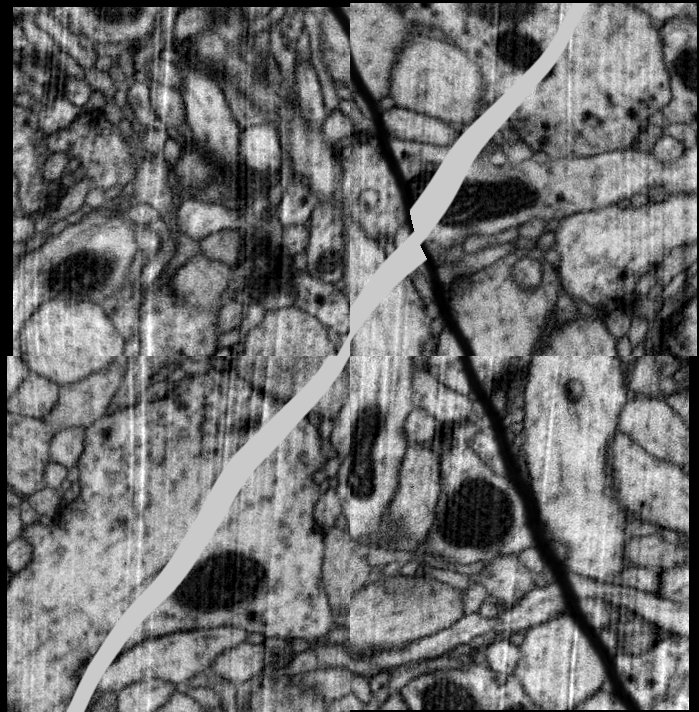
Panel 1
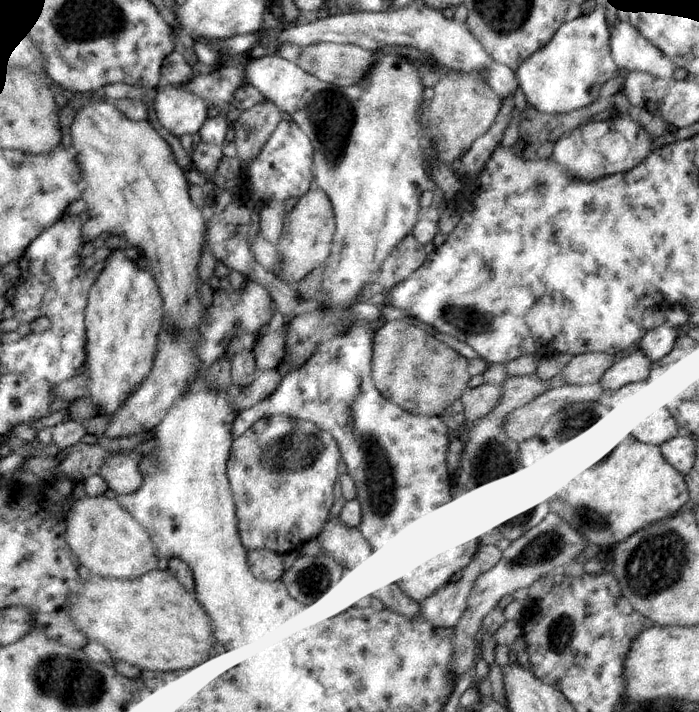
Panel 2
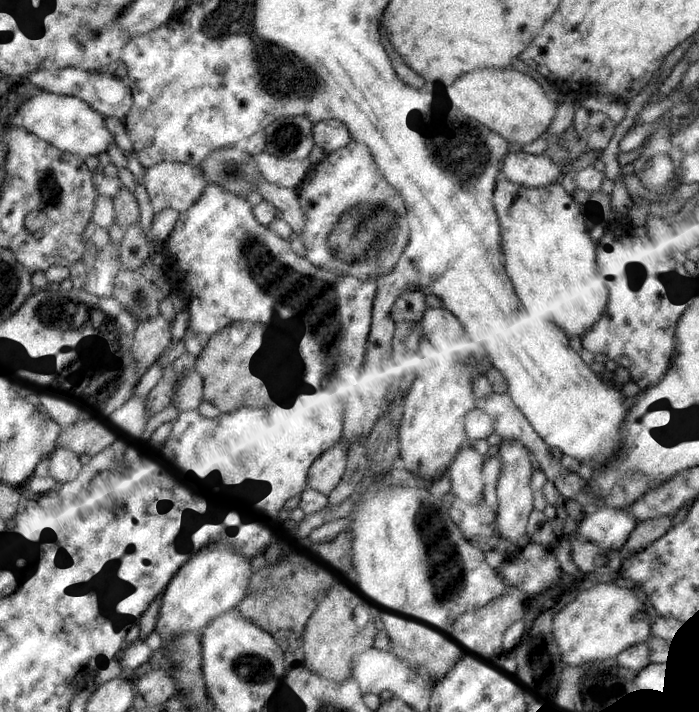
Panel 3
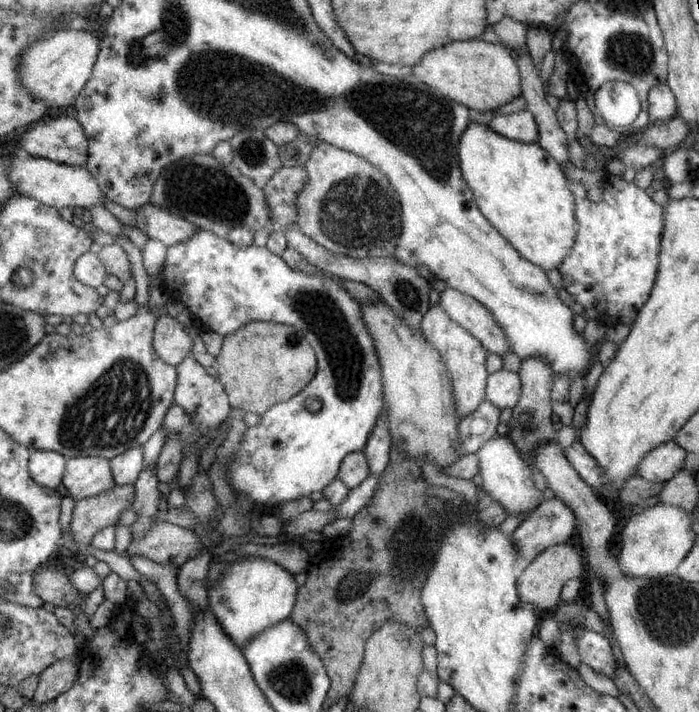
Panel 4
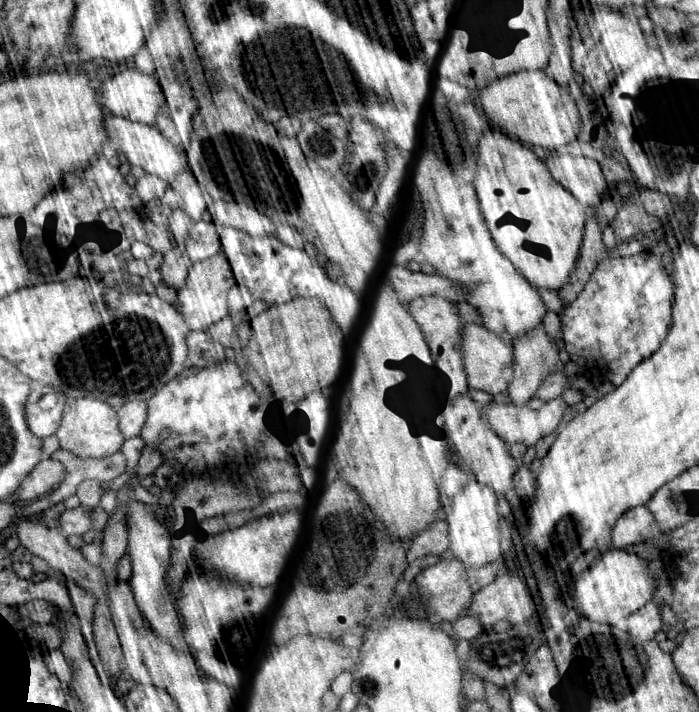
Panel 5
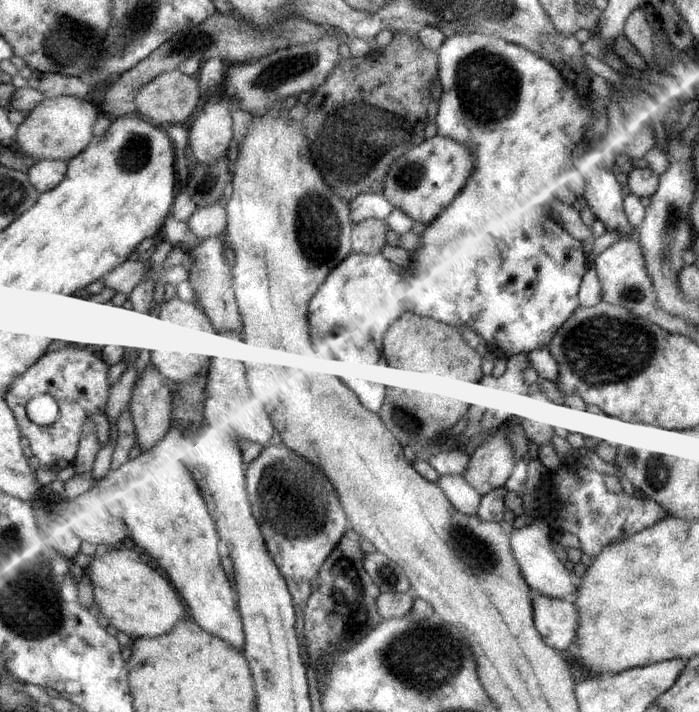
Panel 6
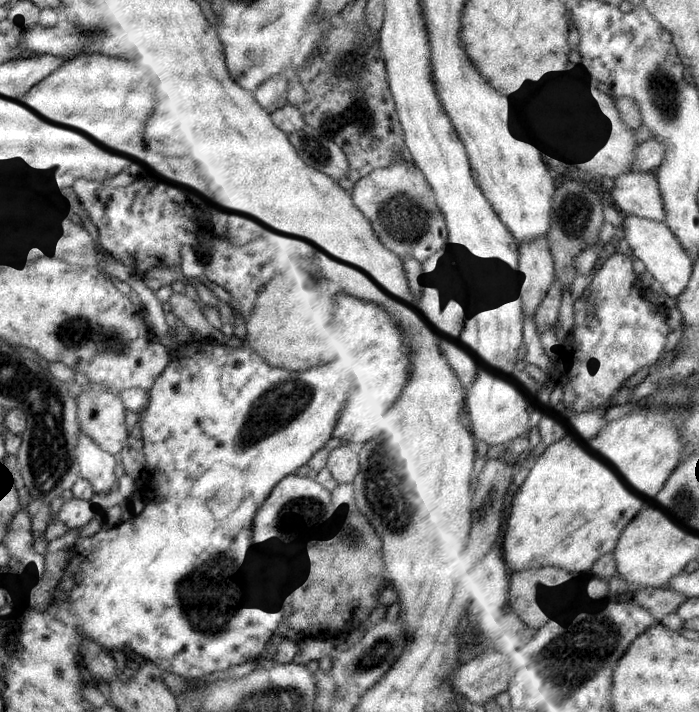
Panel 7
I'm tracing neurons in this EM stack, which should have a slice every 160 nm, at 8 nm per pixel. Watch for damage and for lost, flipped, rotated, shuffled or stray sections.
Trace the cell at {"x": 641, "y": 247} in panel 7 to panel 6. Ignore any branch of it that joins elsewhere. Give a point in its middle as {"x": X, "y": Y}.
{"x": 117, "y": 190}

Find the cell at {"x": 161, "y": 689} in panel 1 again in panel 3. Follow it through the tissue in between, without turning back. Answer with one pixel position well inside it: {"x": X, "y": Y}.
{"x": 114, "y": 698}

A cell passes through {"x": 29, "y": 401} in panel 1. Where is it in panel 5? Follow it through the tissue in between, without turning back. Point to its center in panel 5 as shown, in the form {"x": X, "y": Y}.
{"x": 92, "y": 430}

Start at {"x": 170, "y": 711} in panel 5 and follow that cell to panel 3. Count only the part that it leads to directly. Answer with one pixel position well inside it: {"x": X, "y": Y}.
{"x": 158, "y": 686}

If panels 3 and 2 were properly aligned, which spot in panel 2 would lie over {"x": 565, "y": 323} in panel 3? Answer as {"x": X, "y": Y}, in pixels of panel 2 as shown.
{"x": 134, "y": 301}

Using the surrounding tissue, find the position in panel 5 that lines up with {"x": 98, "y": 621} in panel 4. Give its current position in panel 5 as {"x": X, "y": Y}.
{"x": 61, "y": 566}

